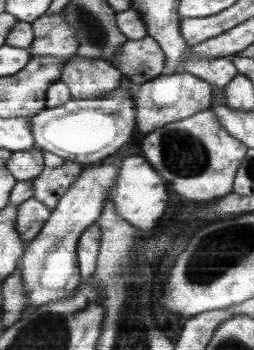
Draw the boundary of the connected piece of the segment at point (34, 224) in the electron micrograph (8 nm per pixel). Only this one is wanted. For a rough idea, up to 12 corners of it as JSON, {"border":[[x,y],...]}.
{"border":[[32,197],[20,206],[19,232],[31,243],[55,210]]}

